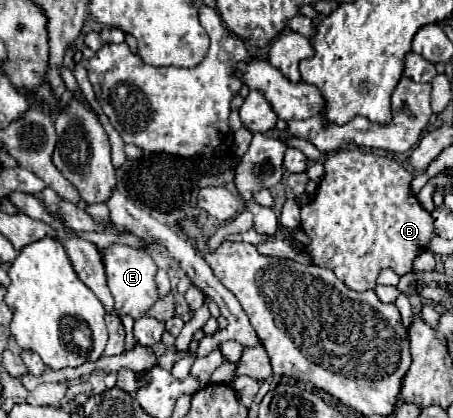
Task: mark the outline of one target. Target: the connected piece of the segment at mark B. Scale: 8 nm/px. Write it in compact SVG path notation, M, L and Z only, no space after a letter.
M338 150L328 154L324 168L326 174L320 180L316 196L312 202L300 208L300 222L302 230L310 236L308 250L312 250L314 264L330 268L350 290L356 292L372 290L382 268L392 268L400 276L412 272L414 258L428 248L430 238L434 236L432 216L410 192L412 174L404 170L396 160L368 152L364 154L360 150Z

